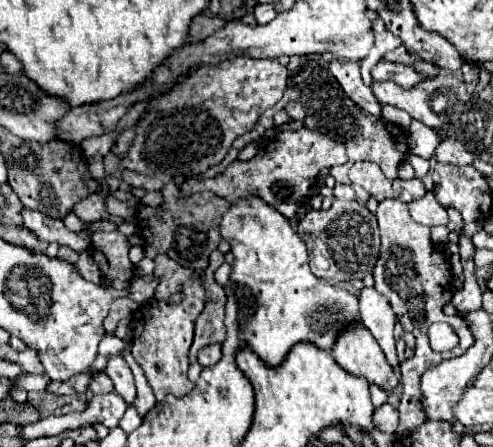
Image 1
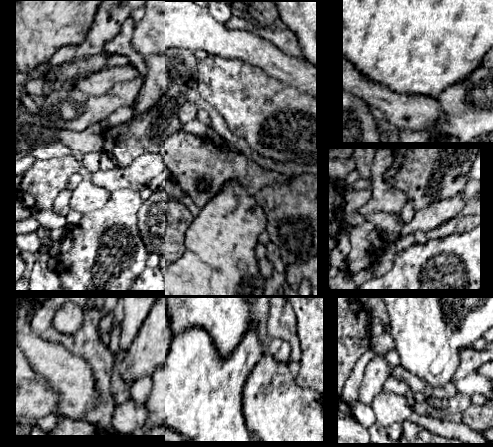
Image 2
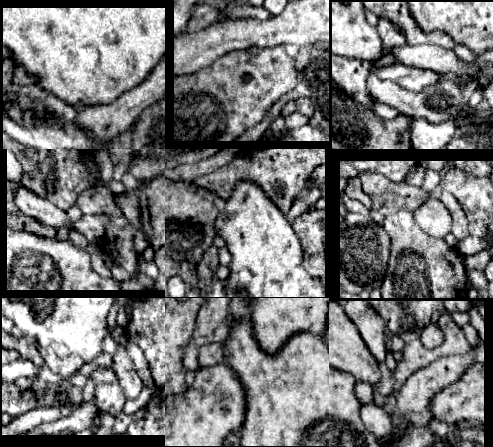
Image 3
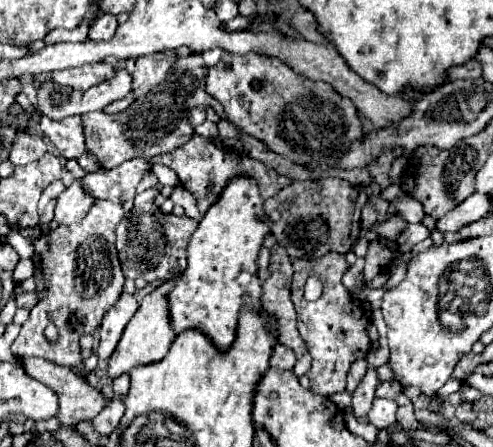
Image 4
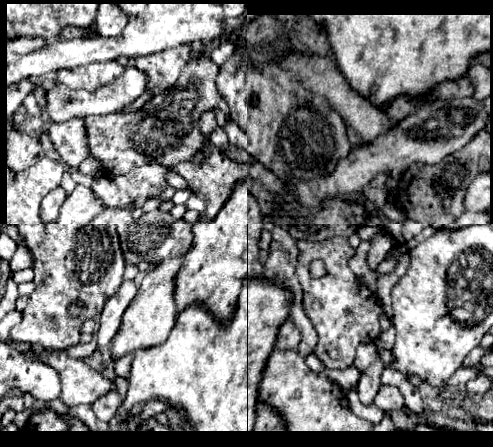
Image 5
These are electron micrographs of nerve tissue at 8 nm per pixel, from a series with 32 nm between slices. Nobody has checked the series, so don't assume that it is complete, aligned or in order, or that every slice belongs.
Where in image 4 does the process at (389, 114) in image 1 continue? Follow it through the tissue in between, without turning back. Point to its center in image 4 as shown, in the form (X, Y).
(121, 105)

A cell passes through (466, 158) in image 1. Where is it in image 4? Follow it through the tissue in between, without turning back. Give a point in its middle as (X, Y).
(29, 147)

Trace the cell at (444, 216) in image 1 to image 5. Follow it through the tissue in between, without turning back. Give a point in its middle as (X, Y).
(82, 207)

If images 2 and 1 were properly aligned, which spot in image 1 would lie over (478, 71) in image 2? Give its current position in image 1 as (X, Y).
(30, 80)

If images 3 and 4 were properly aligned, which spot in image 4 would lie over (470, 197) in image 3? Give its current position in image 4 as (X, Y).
(33, 185)

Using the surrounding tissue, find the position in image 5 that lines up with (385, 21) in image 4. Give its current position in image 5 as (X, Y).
(379, 34)

